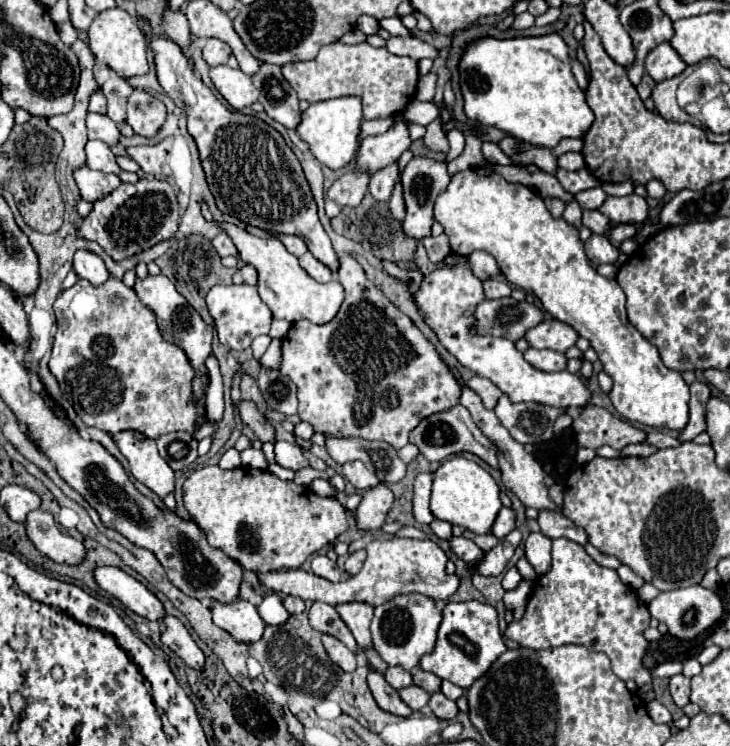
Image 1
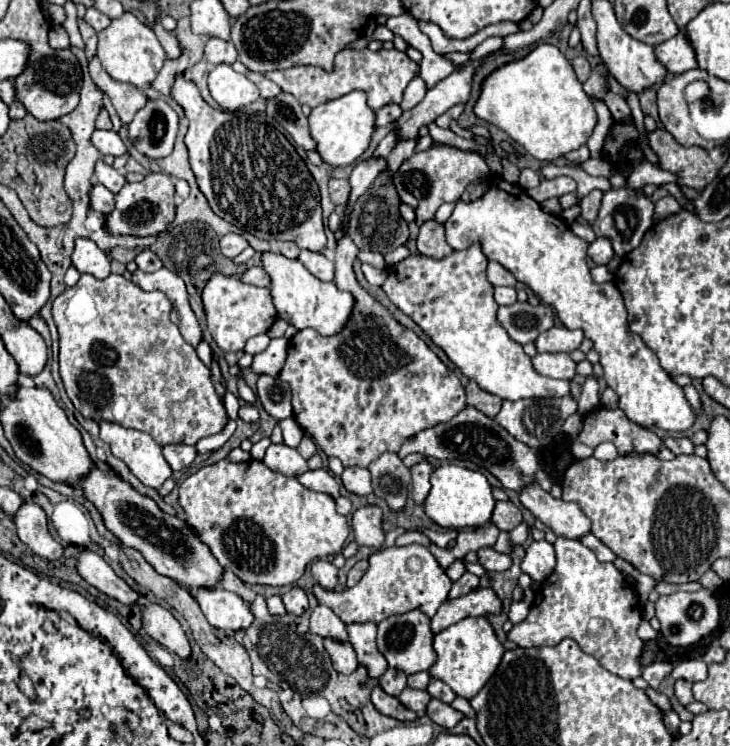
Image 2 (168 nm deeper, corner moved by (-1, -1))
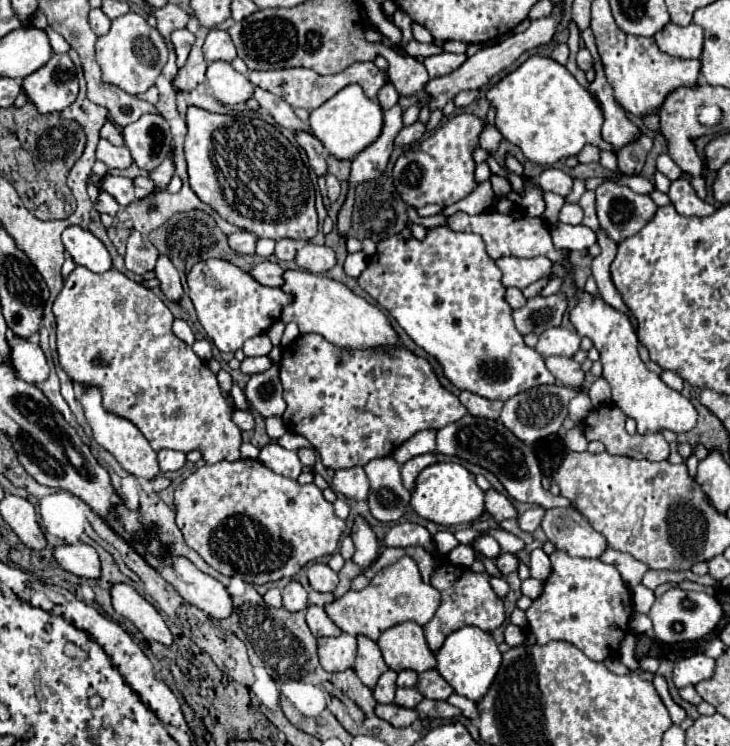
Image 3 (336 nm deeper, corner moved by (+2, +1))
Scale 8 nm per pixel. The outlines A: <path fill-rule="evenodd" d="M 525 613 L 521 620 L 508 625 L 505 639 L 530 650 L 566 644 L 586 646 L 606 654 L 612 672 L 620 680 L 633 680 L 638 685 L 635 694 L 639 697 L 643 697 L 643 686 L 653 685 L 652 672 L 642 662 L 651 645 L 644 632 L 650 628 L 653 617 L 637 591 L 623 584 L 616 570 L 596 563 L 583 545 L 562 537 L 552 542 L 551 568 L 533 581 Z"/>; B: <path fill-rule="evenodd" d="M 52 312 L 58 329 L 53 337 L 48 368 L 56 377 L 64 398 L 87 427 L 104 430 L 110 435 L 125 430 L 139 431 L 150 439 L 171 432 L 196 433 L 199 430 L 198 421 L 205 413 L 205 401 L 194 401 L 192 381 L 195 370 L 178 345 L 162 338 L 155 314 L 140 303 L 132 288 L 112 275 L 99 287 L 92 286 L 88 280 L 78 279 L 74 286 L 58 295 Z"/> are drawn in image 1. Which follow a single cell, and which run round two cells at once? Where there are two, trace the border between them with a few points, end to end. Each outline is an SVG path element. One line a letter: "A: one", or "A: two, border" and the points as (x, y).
A: one
B: one

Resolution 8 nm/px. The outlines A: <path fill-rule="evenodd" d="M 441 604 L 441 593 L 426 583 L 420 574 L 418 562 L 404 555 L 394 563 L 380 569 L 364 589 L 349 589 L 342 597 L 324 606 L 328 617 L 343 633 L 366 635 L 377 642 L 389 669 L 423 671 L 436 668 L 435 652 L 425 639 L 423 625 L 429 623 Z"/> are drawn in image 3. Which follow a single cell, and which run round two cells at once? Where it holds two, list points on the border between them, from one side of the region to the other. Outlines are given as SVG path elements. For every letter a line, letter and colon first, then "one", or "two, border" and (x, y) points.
A: two, border (422, 626), (413, 620), (398, 622), (386, 628), (379, 635), (377, 641)

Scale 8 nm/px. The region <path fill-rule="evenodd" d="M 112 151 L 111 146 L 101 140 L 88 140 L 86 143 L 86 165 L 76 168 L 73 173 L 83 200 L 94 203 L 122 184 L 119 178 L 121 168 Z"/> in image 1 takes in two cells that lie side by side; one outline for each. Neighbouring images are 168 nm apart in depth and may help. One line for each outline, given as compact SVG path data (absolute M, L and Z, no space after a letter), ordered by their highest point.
M95 139L88 140L85 145L86 165L92 170L119 175L121 168L116 162L116 155L112 151L111 146L106 142Z
M81 165L76 168L73 178L80 197L90 203L94 203L99 198L104 198L122 184L119 175L92 170L88 165Z

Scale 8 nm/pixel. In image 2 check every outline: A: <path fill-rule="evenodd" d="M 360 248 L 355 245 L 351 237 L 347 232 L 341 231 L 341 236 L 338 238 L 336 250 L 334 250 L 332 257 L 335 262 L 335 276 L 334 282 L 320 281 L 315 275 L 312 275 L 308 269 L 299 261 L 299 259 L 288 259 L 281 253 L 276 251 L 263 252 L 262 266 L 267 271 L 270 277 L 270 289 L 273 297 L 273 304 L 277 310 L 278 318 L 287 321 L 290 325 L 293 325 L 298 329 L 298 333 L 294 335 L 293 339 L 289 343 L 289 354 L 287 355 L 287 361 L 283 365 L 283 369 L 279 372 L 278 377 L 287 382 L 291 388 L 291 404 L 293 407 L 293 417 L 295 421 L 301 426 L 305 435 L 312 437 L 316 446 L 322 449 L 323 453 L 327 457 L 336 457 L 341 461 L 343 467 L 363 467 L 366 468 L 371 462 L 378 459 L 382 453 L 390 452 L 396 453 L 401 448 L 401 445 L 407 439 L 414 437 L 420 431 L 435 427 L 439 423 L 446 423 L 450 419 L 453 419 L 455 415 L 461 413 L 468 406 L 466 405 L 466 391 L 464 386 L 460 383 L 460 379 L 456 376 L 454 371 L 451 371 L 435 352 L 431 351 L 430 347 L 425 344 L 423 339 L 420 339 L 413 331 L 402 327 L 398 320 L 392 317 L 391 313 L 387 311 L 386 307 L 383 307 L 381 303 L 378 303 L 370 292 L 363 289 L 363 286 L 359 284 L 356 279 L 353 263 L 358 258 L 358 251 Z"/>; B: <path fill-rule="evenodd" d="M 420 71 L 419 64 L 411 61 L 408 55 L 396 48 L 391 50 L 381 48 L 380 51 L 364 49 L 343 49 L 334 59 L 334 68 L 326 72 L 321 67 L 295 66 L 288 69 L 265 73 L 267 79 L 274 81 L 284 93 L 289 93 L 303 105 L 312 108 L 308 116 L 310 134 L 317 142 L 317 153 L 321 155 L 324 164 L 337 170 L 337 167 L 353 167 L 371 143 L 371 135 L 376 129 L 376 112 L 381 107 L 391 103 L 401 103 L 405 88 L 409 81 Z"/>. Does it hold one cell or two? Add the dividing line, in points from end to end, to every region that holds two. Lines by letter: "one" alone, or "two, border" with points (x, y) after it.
A: two, border (334, 282), (354, 299), (345, 326), (330, 336), (324, 336), (311, 327), (299, 330)
B: two, border (312, 108), (351, 90), (360, 89), (365, 94), (366, 102), (376, 111)

